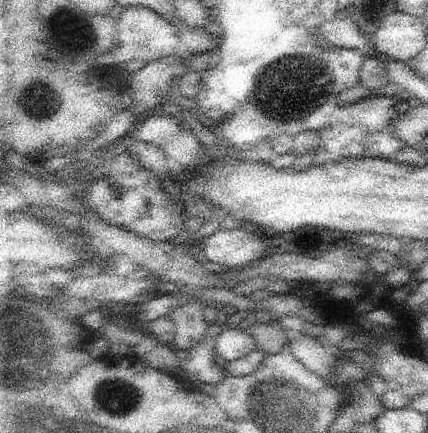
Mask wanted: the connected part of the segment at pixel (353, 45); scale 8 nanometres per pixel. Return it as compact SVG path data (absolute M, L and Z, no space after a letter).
M350 16L345 19L334 17L329 21L324 20L317 28L317 36L319 41L330 41L332 47L358 49L365 58L377 55L372 42L368 42L368 38Z

